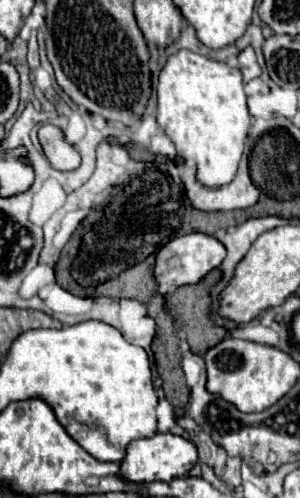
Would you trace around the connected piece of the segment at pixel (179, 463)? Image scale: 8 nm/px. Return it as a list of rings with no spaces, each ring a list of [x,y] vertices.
[[[156,434],[152,438],[142,438],[142,440],[134,440],[128,450],[126,450],[126,458],[120,464],[120,474],[130,480],[130,482],[154,482],[154,480],[172,480],[178,478],[186,472],[190,472],[194,468],[194,464],[198,462],[198,448],[176,434]]]

